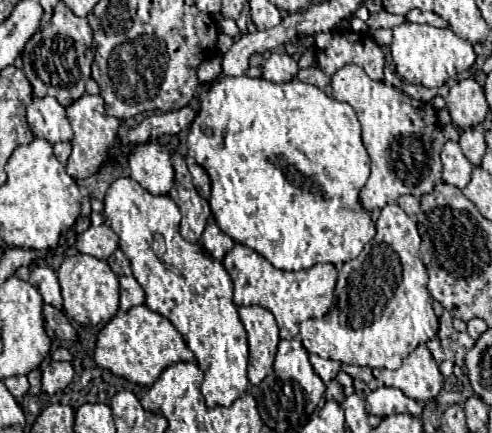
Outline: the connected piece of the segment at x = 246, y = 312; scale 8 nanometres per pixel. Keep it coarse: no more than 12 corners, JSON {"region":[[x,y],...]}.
{"region":[[262,306],[238,308],[248,334],[248,380],[274,366],[278,324]]}

